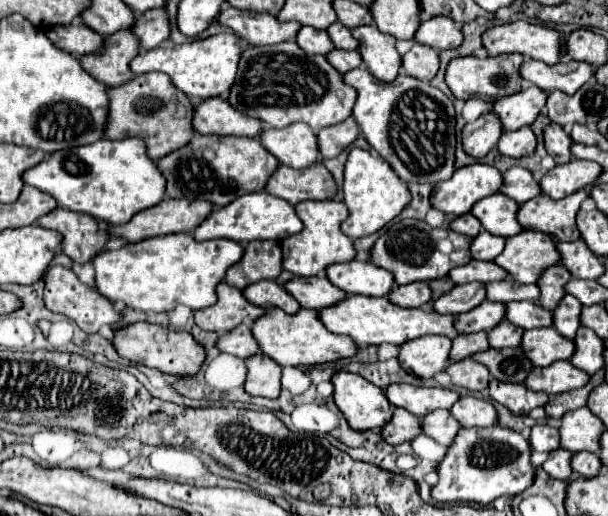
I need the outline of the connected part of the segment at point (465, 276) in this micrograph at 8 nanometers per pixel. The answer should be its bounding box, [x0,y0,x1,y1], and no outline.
[449,260,507,284]

